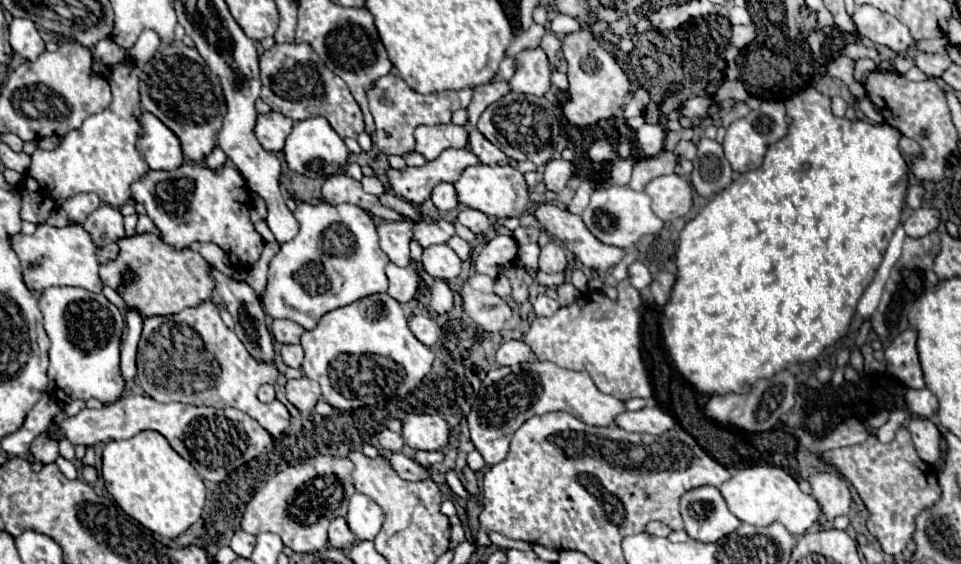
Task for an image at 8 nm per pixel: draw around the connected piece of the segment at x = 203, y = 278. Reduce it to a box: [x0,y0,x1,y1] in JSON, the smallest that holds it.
[99,233,215,317]

